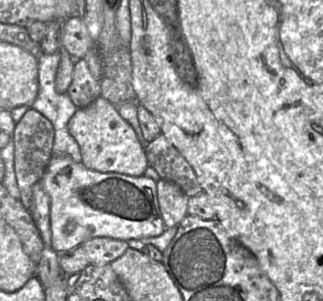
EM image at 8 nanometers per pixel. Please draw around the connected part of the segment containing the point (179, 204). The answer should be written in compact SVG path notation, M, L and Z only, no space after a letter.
M160 179L157 182L157 198L165 228L176 227L188 215L189 197L175 183Z

